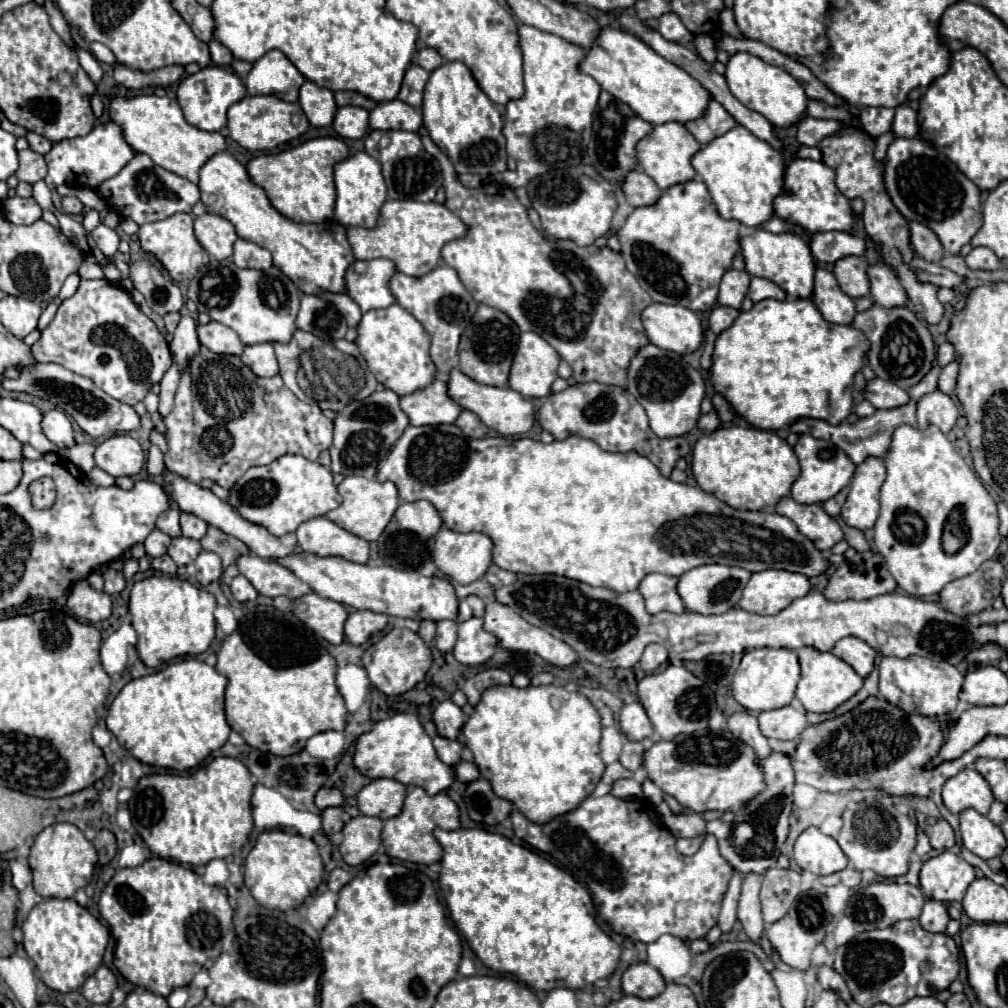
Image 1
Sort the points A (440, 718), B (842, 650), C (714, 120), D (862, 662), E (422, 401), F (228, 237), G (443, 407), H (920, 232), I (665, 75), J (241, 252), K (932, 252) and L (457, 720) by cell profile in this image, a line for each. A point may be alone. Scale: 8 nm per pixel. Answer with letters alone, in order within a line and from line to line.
A L
B D
C
E G
F
H K
I
J

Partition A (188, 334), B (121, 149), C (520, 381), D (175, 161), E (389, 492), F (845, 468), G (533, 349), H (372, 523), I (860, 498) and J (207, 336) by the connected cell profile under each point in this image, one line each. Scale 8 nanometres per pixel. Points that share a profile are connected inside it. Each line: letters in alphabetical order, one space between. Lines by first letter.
A
B
C G
D
E H
F
I
J

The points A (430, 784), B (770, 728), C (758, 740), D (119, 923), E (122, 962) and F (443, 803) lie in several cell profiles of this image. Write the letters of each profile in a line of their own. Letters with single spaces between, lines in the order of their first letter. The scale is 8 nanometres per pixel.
A
B
C
D E
F

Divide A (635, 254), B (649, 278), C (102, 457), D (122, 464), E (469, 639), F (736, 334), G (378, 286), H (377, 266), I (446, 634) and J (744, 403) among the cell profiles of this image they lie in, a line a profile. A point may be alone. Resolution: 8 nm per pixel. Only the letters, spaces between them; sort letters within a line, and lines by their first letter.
A B
C D
E
F J
G H
I

